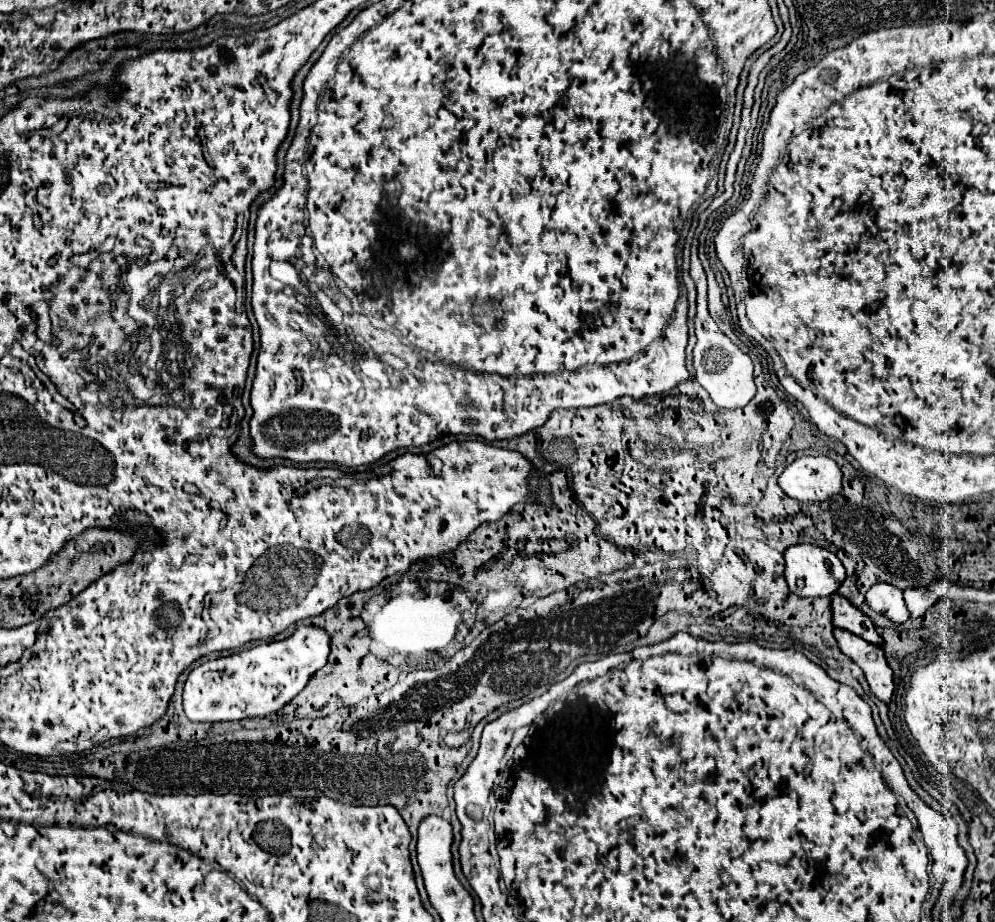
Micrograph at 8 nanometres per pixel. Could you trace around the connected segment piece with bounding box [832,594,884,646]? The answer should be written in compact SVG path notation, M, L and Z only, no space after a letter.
M838 594L832 596L832 612L834 612L834 620L832 622L834 622L836 628L848 630L848 632L868 640L870 644L876 644L876 646L884 644L882 636L876 632L874 622L866 614L860 614L858 608L854 608L848 600L844 600Z

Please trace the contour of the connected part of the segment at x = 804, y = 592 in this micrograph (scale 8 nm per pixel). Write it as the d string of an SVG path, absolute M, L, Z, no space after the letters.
M796 544L792 548L788 548L788 552L784 554L786 558L786 582L790 586L790 590L796 596L802 598L830 598L832 594L838 592L840 584L846 580L846 570L842 566L842 562L828 550L812 546L812 544Z

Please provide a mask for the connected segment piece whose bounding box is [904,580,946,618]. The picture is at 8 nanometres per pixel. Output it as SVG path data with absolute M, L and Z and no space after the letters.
M940 580L932 584L932 588L914 588L914 590L904 590L906 606L912 614L912 618L922 618L930 606L934 606L936 600L940 600L946 592L946 580Z

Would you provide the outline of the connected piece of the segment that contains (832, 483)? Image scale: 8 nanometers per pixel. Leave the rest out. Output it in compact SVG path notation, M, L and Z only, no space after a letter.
M802 456L780 474L778 486L798 502L826 502L842 494L842 472L828 456Z

